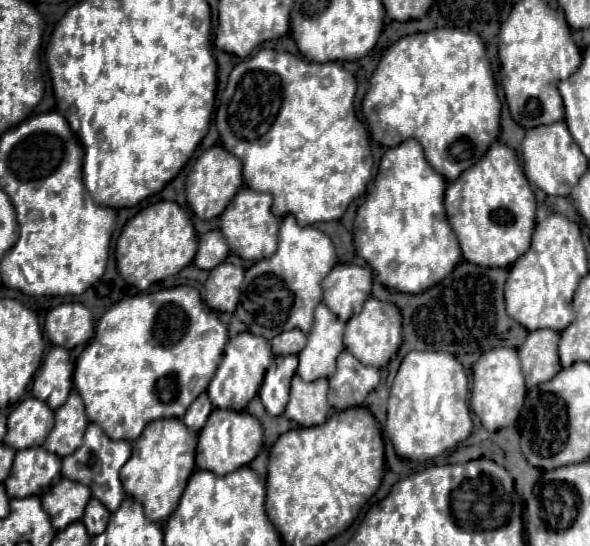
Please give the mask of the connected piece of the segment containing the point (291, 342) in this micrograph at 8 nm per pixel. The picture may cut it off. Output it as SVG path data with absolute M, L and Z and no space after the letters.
M289 330L289 332L281 332L279 336L275 336L271 340L271 348L273 348L273 354L279 356L279 354L299 354L301 348L305 348L305 340L307 336L301 332L301 330Z

